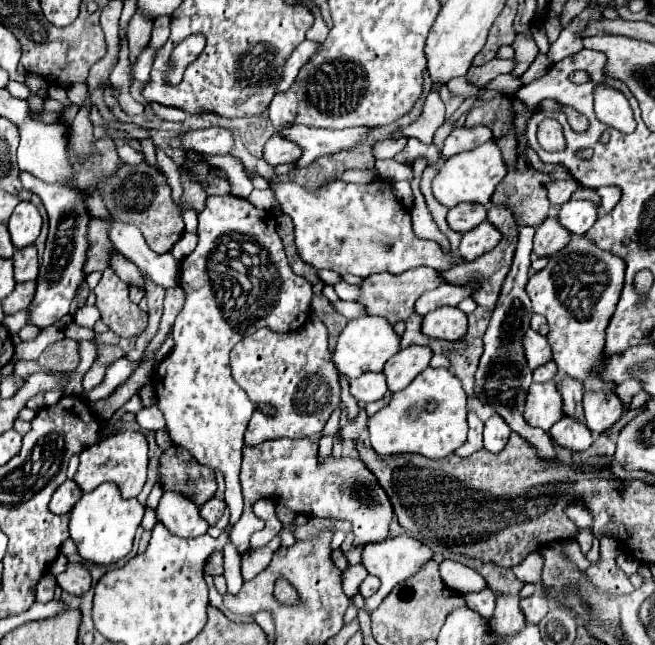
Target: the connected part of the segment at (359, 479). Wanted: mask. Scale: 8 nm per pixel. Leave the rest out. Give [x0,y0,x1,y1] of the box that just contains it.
[232,438,394,554]

